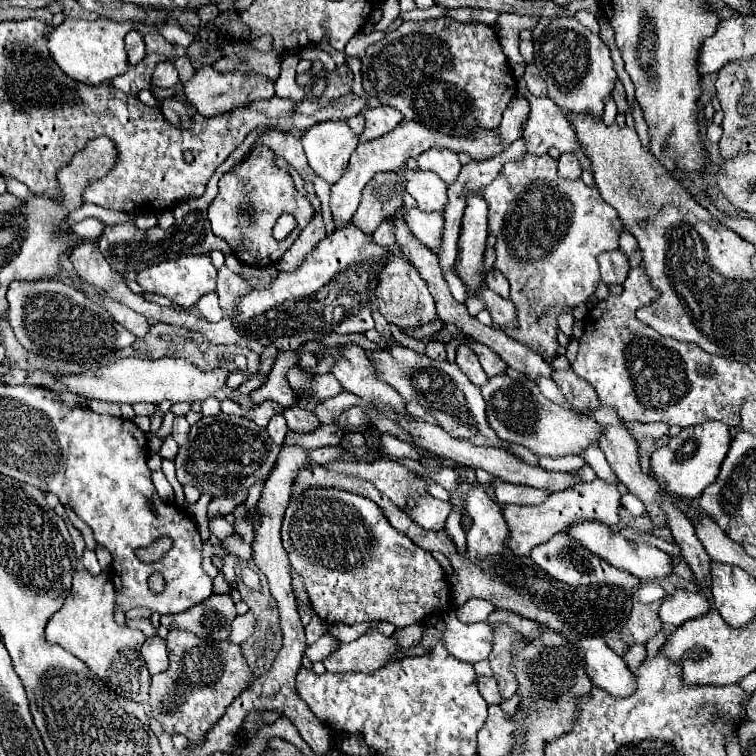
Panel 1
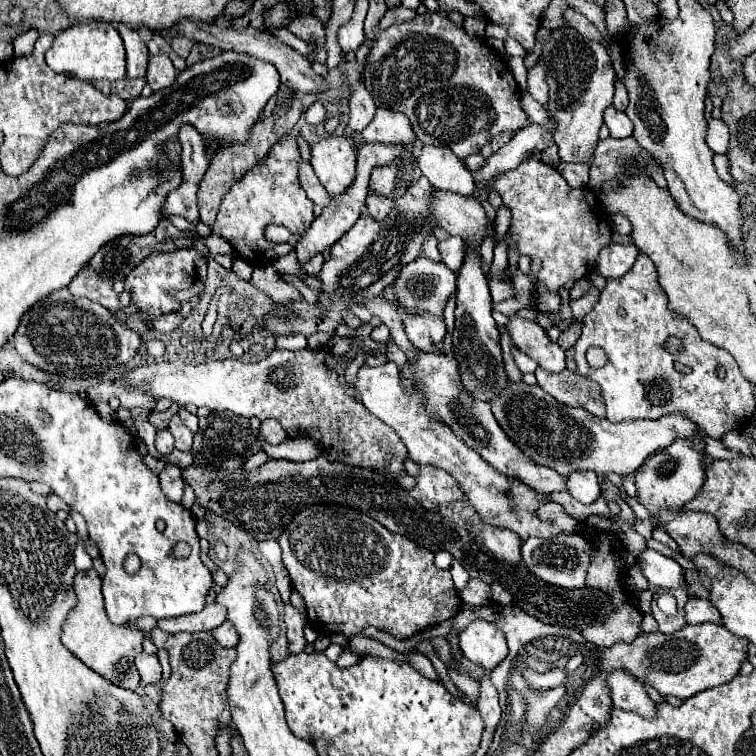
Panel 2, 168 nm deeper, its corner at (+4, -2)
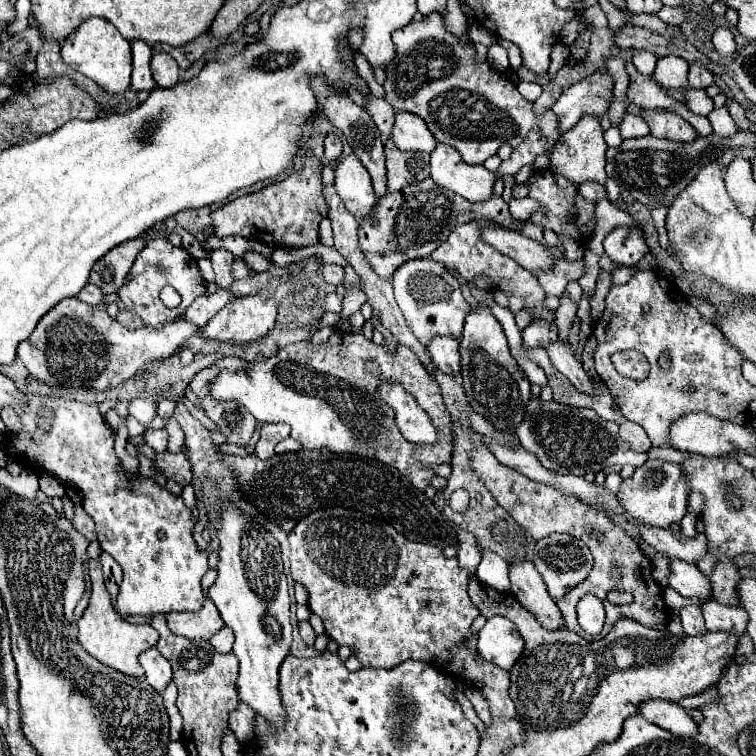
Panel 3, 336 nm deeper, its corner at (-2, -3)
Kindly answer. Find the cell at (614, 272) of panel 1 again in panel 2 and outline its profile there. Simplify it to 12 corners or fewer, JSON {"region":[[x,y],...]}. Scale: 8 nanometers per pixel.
{"region":[[633,244],[605,246],[595,264],[603,278],[623,278],[635,264]]}

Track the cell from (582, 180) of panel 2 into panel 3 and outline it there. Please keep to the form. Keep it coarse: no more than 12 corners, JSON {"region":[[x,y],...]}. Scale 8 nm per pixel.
{"region":[[587,181],[579,187],[583,199],[597,203],[607,197],[605,185]]}

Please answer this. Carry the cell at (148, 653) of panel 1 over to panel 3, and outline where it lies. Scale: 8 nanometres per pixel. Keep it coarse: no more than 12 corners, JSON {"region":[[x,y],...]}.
{"region":[[157,651],[139,655],[145,679],[163,691],[171,677],[171,663]]}

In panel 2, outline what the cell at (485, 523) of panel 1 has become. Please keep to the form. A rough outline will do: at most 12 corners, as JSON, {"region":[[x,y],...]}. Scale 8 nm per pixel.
{"region":[[489,522],[479,540],[503,562],[521,562],[521,540]]}

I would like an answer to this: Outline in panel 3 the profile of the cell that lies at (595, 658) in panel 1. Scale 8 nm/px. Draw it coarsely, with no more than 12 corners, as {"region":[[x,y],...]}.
{"region":[[645,701],[639,713],[679,737],[699,733],[677,703]]}

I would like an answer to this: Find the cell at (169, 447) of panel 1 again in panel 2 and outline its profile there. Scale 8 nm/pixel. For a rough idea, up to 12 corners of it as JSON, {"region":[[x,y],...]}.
{"region":[[169,430],[157,432],[155,446],[161,454],[173,452],[173,436]]}

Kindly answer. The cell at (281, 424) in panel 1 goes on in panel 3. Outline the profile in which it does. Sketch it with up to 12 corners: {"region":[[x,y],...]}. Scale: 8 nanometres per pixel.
{"region":[[266,423],[259,431],[257,458],[270,459],[273,447],[289,437],[286,423]]}

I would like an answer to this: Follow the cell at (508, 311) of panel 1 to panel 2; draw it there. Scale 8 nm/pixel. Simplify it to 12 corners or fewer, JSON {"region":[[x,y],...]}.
{"region":[[513,314],[505,332],[549,372],[565,370],[565,352],[537,322]]}

